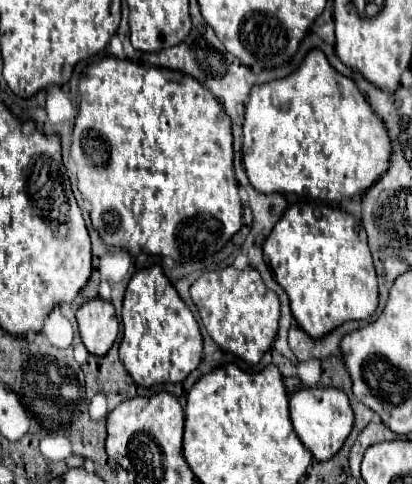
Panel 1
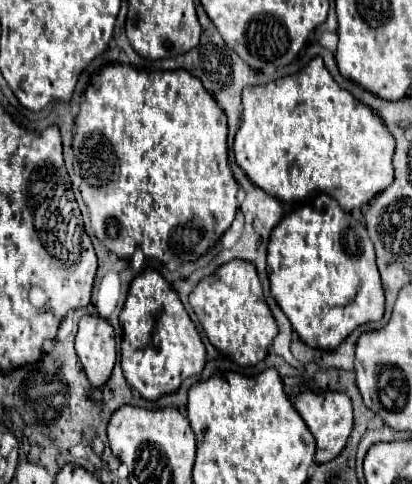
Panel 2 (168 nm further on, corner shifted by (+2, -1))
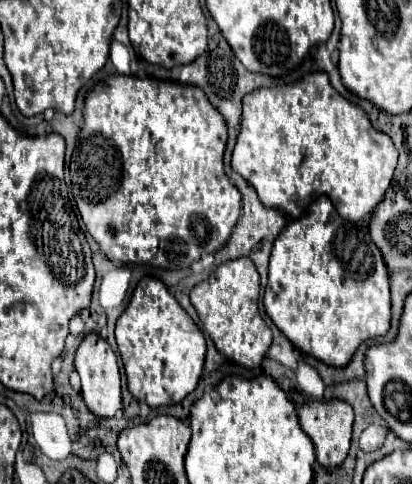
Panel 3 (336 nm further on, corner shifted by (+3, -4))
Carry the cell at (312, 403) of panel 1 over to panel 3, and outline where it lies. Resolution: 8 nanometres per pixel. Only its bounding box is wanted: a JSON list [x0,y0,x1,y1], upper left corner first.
[298,399,354,467]

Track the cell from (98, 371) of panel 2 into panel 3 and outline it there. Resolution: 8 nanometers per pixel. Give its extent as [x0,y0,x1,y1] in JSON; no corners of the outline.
[74,333,122,417]

